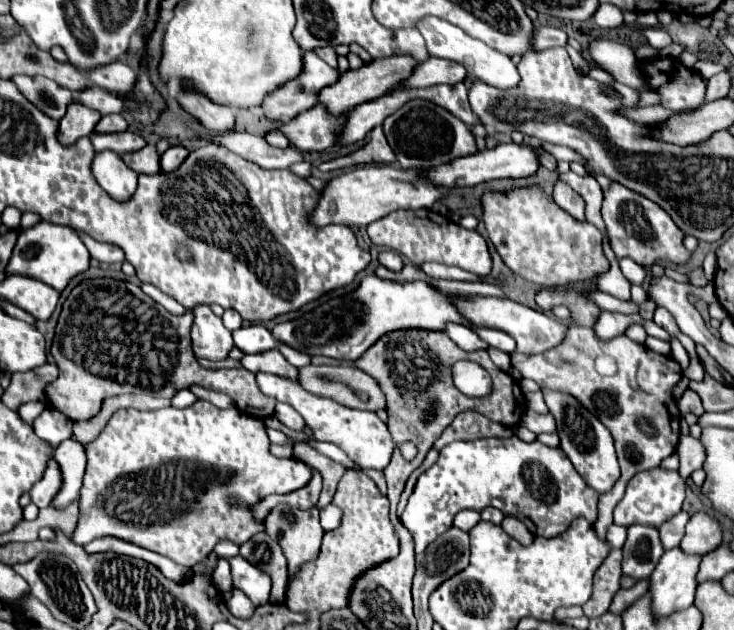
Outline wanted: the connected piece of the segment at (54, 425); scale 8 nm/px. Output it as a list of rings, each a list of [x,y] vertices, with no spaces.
[[[47,407],[35,421],[33,421],[33,431],[37,437],[53,443],[57,447],[61,441],[71,437],[71,425],[73,421],[67,419],[63,413],[59,413],[53,407]]]

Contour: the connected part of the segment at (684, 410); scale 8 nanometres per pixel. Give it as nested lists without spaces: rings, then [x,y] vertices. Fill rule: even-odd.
[[[687,389],[687,391],[683,393],[683,397],[681,397],[681,399],[677,399],[677,407],[679,407],[681,415],[693,413],[693,415],[701,417],[701,415],[705,413],[705,411],[703,411],[703,407],[701,407],[701,399],[699,399],[699,395],[697,395],[697,393],[693,393],[691,389]]]

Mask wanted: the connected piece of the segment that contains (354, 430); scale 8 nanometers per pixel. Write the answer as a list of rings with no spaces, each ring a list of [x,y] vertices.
[[[257,373],[257,385],[265,395],[291,405],[305,419],[305,423],[313,429],[315,439],[335,443],[339,449],[343,449],[349,455],[349,459],[355,459],[355,463],[361,469],[379,469],[381,471],[387,467],[395,445],[391,441],[387,425],[373,411],[357,411],[357,409],[349,409],[339,403],[333,403],[331,399],[315,397],[315,395],[307,393],[297,381],[291,381],[291,379],[279,377],[279,375],[271,375],[271,373]]]

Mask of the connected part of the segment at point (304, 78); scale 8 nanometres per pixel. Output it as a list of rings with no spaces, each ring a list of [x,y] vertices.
[[[313,51],[305,53],[303,61],[303,73],[297,79],[285,83],[281,89],[273,91],[265,99],[263,111],[269,119],[285,123],[297,113],[311,109],[317,103],[319,91],[327,85],[333,85],[339,79],[339,69],[329,67]]]

